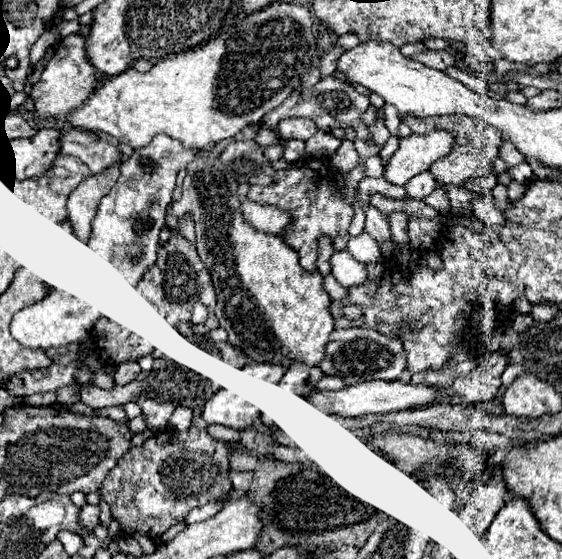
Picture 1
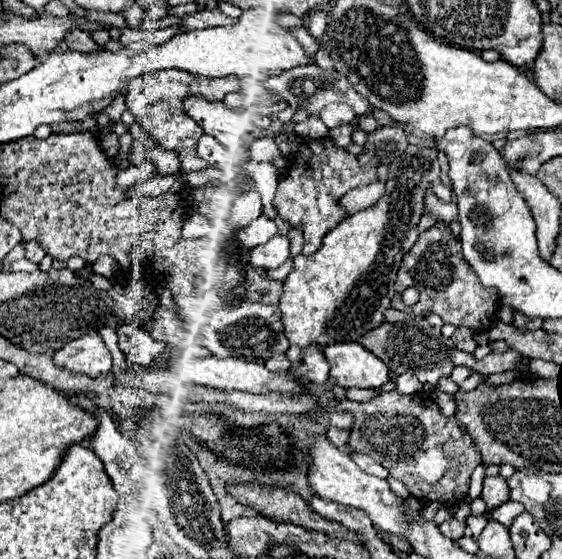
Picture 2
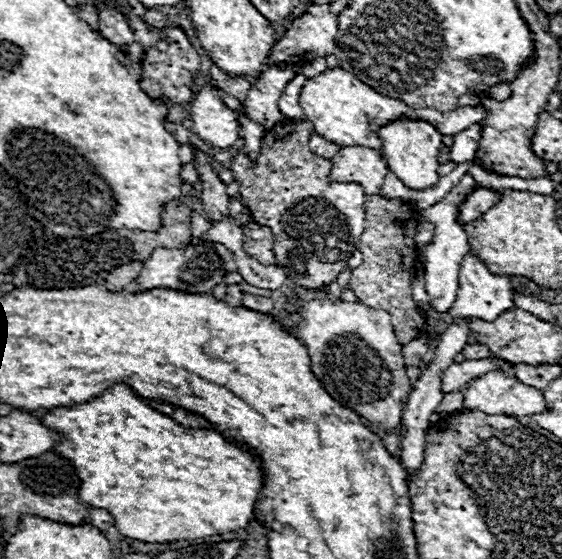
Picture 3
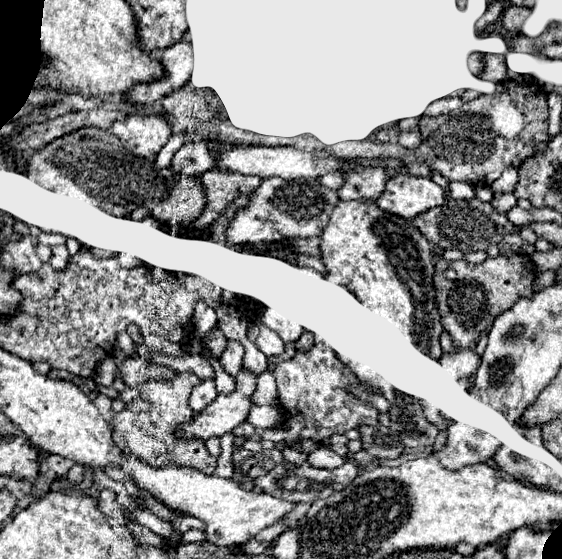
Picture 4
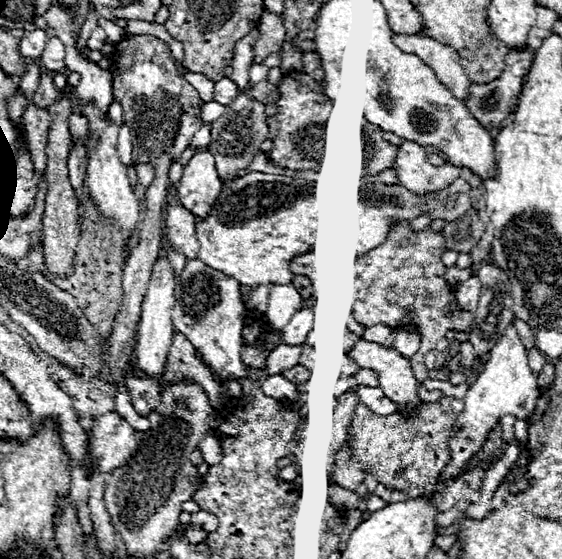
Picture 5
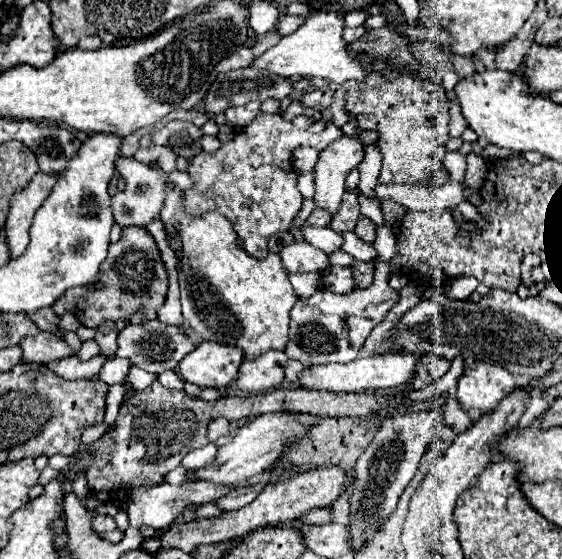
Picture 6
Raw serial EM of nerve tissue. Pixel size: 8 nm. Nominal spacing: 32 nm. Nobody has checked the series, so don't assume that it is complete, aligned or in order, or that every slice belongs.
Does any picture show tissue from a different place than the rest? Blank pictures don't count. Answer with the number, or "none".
3

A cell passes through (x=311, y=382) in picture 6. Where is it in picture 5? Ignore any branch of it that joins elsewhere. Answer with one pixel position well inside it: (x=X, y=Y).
(x=155, y=327)

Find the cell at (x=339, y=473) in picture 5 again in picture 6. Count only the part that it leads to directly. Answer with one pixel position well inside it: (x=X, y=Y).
(x=456, y=162)

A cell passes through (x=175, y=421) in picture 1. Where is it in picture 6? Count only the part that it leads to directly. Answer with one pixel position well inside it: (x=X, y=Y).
(x=170, y=380)

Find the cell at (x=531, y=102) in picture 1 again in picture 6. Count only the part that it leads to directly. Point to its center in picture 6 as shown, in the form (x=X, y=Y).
(x=510, y=58)

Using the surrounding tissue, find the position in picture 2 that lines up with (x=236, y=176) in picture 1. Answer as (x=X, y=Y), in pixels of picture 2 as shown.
(x=387, y=160)

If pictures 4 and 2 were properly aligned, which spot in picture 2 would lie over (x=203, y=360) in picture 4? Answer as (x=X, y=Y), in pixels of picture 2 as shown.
(x=202, y=185)

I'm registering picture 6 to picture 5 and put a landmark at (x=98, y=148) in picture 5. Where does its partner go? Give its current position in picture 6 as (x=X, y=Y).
(x=208, y=485)

